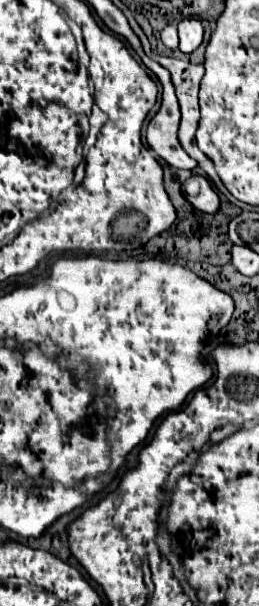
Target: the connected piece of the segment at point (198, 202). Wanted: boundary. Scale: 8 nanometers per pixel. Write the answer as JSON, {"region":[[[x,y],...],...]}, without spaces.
{"region":[[[192,175],[184,185],[182,193],[190,201],[190,205],[202,213],[216,213],[220,207],[220,199],[212,189],[210,181],[202,175]]]}

